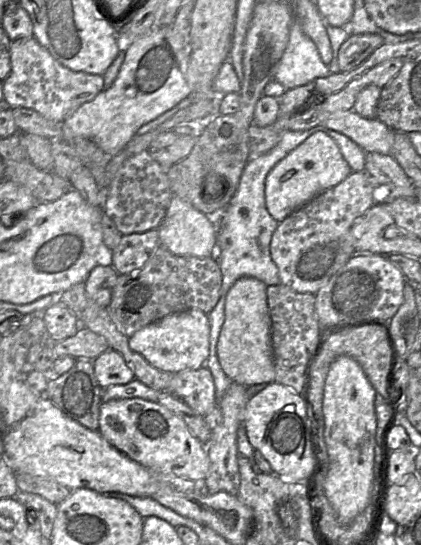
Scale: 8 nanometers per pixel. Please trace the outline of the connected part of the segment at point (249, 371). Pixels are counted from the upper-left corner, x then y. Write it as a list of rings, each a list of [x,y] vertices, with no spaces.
[[[245,276],[231,286],[225,300],[225,321],[217,342],[217,356],[230,381],[243,386],[272,383],[275,379],[266,292],[265,283]]]

